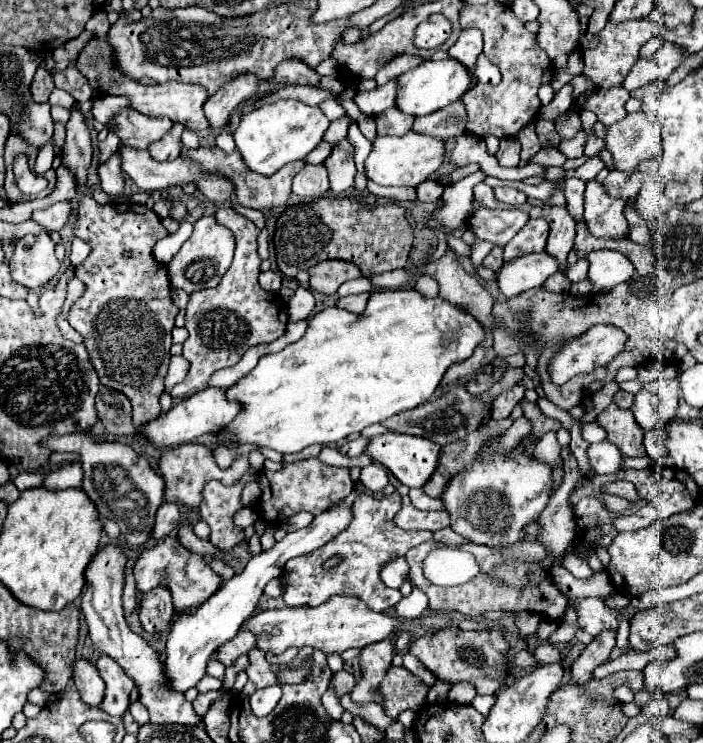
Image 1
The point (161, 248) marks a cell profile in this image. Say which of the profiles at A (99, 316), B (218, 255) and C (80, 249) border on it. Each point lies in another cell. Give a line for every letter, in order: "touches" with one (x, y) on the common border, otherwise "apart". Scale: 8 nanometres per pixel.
A: touches (153, 250)
B: touches (182, 244)
C: apart

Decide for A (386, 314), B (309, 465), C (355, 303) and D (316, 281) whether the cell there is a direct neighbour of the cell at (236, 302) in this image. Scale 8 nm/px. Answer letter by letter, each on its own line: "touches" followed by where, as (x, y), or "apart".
A: touches (191, 394)
B: apart
C: apart
D: apart

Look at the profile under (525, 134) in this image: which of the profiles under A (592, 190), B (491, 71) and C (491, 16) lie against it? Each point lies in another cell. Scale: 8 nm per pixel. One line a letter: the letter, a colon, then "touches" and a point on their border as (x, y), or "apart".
A: apart
B: apart
C: touches (522, 127)

